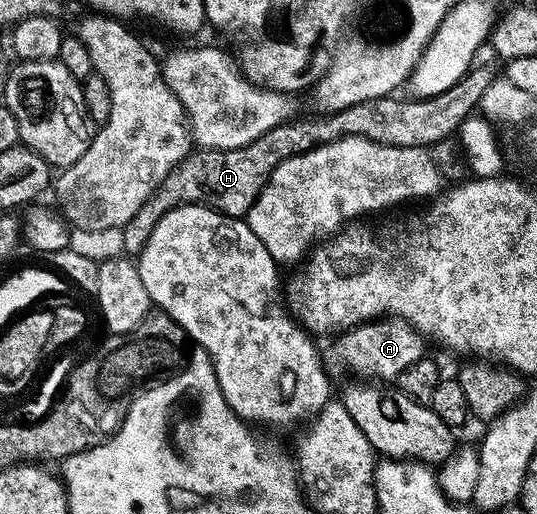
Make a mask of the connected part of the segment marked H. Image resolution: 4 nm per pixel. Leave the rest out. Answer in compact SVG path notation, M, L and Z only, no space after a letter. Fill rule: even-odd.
M471 66L463 79L443 95L431 99L411 98L411 103L401 103L398 97L369 99L360 105L349 107L337 115L323 118L323 123L296 123L283 125L261 135L254 143L231 151L191 150L184 161L180 161L164 177L164 181L154 190L152 197L136 209L136 217L121 228L122 247L127 256L136 257L144 249L152 229L172 209L183 207L185 203L201 203L221 211L227 217L244 217L254 207L258 194L266 188L270 175L290 155L299 155L311 147L331 139L341 139L344 135L359 135L384 145L393 147L433 148L433 143L442 143L446 138L457 136L458 128L469 115L479 110L484 92L496 77L490 67Z

